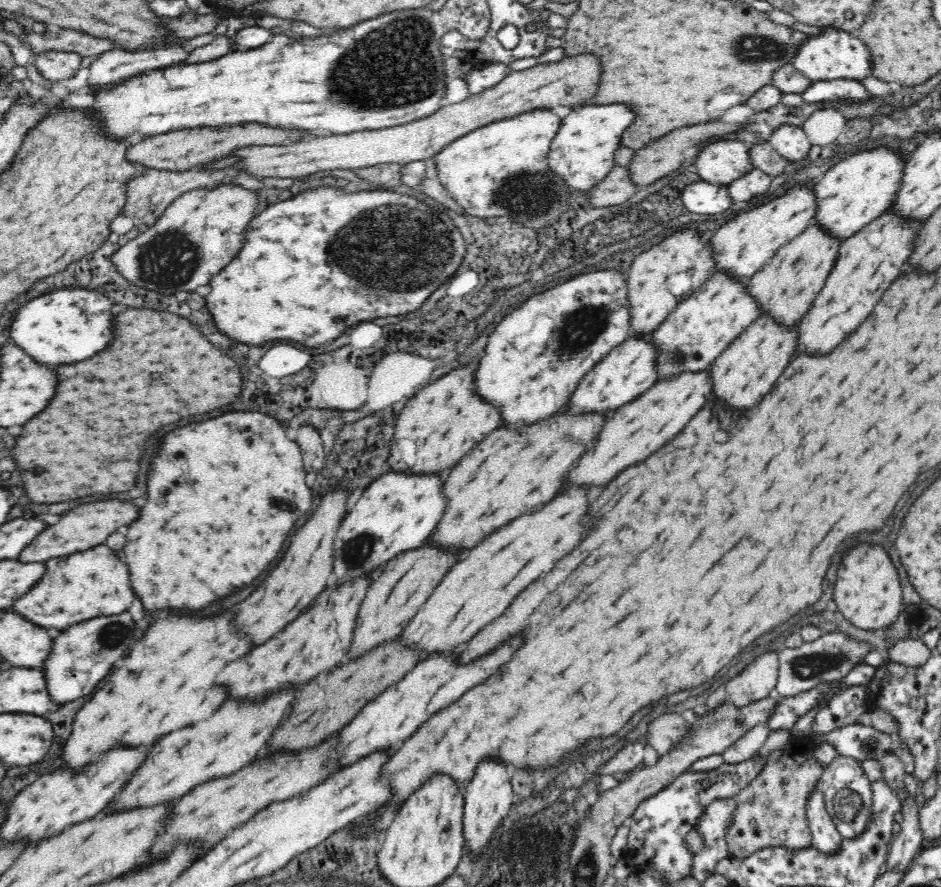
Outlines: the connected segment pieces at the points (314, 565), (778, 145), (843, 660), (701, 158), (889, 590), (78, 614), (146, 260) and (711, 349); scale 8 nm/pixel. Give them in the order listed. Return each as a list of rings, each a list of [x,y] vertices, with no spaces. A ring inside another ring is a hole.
[[[334,489],[326,493],[310,520],[296,532],[296,536],[292,536],[288,550],[284,552],[278,566],[256,588],[256,592],[238,606],[238,628],[246,632],[256,646],[264,644],[288,622],[300,616],[302,610],[310,606],[314,596],[328,586],[328,576],[333,576],[334,540],[346,515],[344,512],[348,496],[350,492],[346,492],[346,489]]]
[[[781,124],[770,134],[769,143],[774,150],[790,161],[806,159],[811,147],[802,126]]]
[[[838,631],[822,634],[812,642],[805,642],[798,648],[785,648],[777,651],[779,660],[779,676],[775,695],[793,697],[802,692],[813,690],[823,683],[838,682],[848,676],[848,673],[862,658],[872,651],[870,643],[854,639]]]
[[[739,140],[710,142],[695,152],[696,174],[702,181],[727,185],[752,170],[749,145]]]
[[[858,544],[850,548],[838,566],[834,600],[840,613],[854,626],[869,631],[878,628],[889,630],[898,620],[900,608],[903,608],[902,588],[890,556],[876,544]]]
[[[98,544],[96,548],[76,552],[76,556],[48,560],[46,574],[34,588],[30,588],[30,592],[14,602],[14,610],[38,626],[64,630],[96,616],[126,612],[134,598],[136,594],[130,586],[128,566],[118,558],[116,552],[112,552],[112,548]]]
[[[225,183],[208,189],[198,189],[186,192],[176,198],[172,204],[162,213],[156,222],[149,226],[148,230],[139,233],[136,238],[129,240],[122,248],[112,255],[111,261],[114,268],[136,288],[154,290],[160,294],[166,292],[194,292],[196,286],[204,286],[210,282],[212,276],[216,276],[230,260],[238,254],[243,247],[245,232],[248,224],[254,219],[260,208],[259,191],[244,189],[236,183]]]
[[[715,271],[688,298],[679,302],[650,334],[656,351],[660,353],[656,360],[658,380],[675,377],[684,371],[700,372],[709,369],[722,351],[760,315],[756,299],[748,294],[746,280],[734,279],[726,271]]]

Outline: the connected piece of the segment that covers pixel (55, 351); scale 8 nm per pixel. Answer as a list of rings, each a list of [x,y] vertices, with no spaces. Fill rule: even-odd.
[[[88,289],[56,290],[38,296],[18,308],[10,338],[16,346],[42,364],[72,364],[86,360],[108,346],[112,340],[112,300],[98,291]]]

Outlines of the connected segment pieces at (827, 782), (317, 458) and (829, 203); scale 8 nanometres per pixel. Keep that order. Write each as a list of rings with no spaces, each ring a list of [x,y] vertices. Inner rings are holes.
[[[838,754],[829,765],[824,766],[817,788],[822,791],[827,811],[832,817],[838,833],[840,833],[844,839],[854,839],[858,835],[861,835],[862,832],[866,832],[866,826],[870,824],[869,818],[871,817],[872,791],[871,782],[868,781],[868,778],[864,775],[864,771],[862,771],[861,761]]]
[[[303,424],[297,429],[296,442],[301,450],[305,472],[319,472],[325,466],[324,443],[319,430],[310,424]]]
[[[886,147],[870,148],[868,152],[860,152],[838,162],[820,178],[820,182],[813,184],[817,213],[812,223],[844,242],[891,208],[900,188],[904,164],[902,154]]]

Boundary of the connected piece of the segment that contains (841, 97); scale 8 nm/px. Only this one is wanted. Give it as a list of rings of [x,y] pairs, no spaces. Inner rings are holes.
[[[824,80],[814,82],[801,96],[804,102],[864,102],[874,100],[861,82],[856,80]]]

